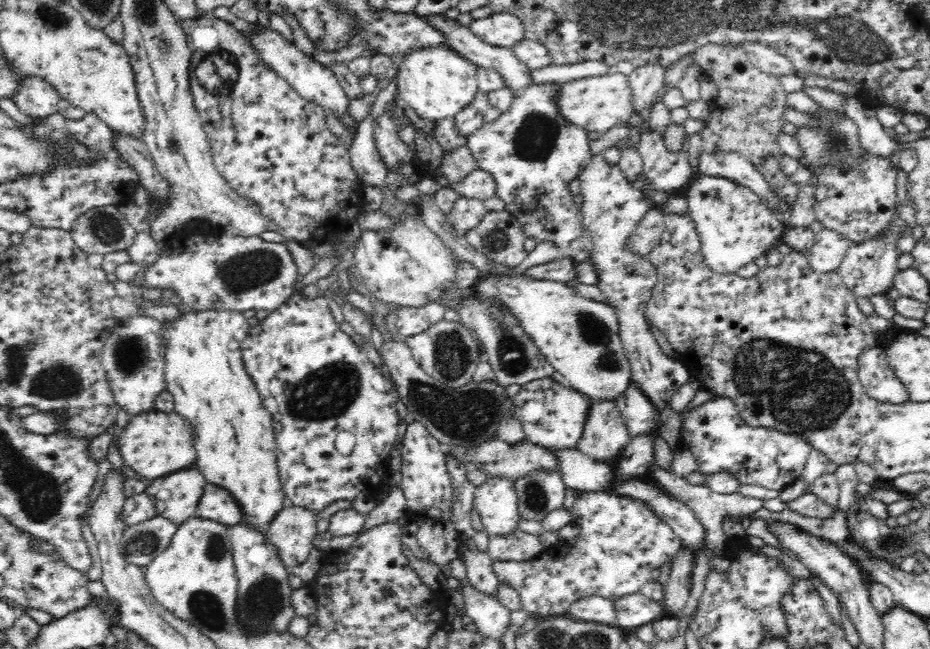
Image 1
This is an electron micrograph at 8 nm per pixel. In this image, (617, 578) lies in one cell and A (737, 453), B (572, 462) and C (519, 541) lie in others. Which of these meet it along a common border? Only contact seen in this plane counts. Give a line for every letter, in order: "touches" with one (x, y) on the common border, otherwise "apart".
A: apart
B: touches (594, 491)
C: touches (522, 560)

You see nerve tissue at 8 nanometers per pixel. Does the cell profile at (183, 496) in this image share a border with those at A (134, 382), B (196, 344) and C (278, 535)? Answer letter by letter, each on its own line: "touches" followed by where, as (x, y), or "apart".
A: apart
B: touches (201, 474)
C: apart

